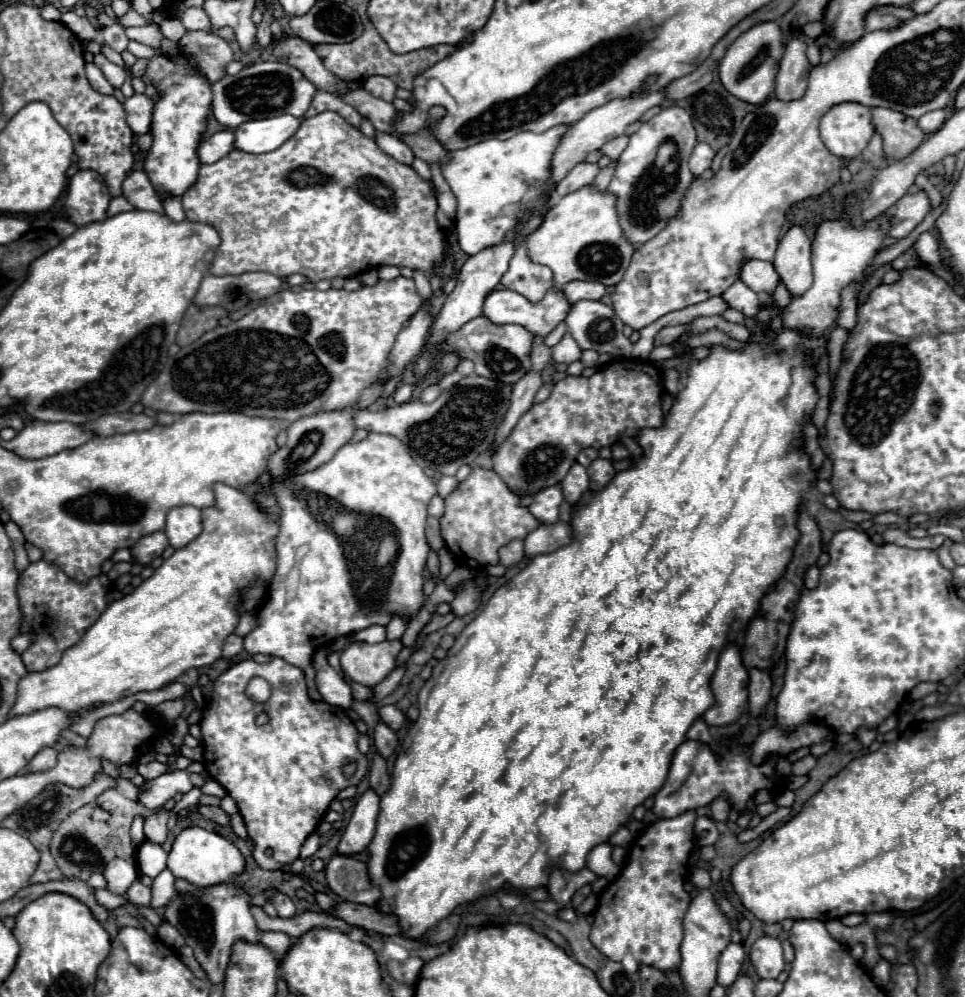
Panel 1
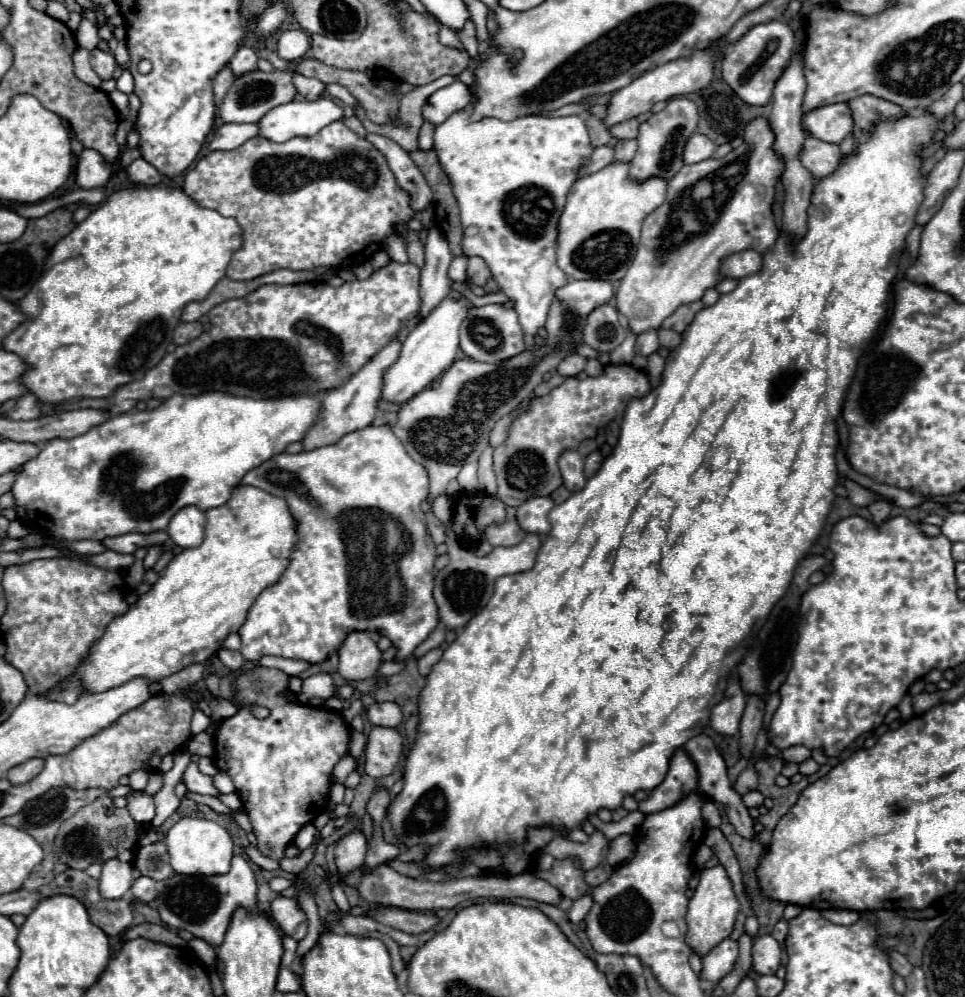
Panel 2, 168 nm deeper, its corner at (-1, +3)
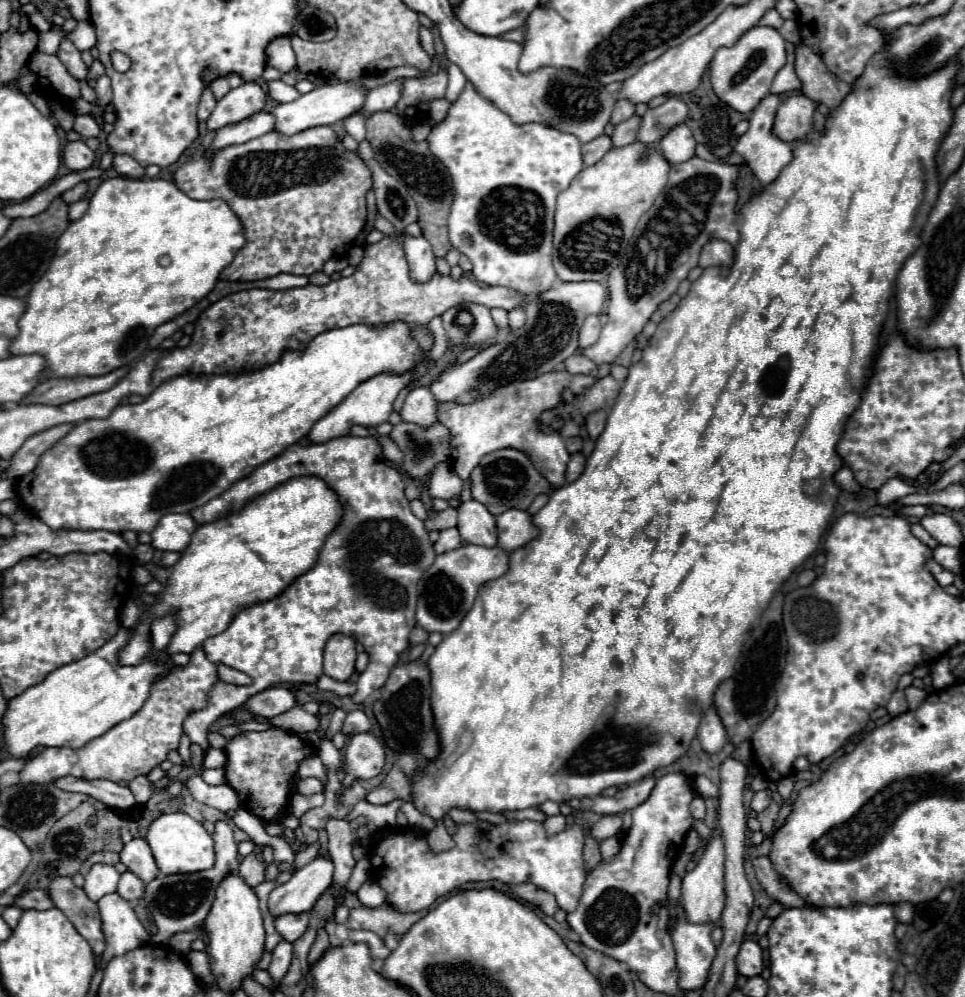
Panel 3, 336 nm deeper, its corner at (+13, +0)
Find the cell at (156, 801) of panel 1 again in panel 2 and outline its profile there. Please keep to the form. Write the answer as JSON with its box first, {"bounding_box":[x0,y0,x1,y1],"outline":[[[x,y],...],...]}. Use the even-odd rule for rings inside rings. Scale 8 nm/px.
{"bounding_box":[183,762,219,796],"outline":[[[191,762],[183,774],[183,784],[187,786],[189,792],[197,794],[209,794],[209,796],[219,796],[219,790],[213,786],[213,778],[205,776],[197,770],[197,764]]]}

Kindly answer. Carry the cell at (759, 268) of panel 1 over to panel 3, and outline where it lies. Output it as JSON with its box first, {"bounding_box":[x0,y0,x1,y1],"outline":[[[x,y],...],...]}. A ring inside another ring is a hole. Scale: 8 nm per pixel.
{"bounding_box":[699,239,733,273],"outline":[[[713,239],[703,245],[699,255],[699,267],[711,267],[711,265],[723,265],[725,273],[727,267],[733,261],[733,245],[721,239]]]}

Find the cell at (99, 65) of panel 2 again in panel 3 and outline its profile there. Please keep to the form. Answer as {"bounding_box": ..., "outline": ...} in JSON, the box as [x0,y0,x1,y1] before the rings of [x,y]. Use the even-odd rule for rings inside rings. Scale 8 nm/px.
{"bounding_box":[57,39,87,79],"outline":[[[63,39],[61,45],[59,45],[59,51],[57,51],[57,57],[59,61],[65,65],[65,69],[75,77],[75,79],[85,79],[87,75],[87,65],[83,63],[81,59],[81,53],[79,49],[69,41],[69,39]]]}

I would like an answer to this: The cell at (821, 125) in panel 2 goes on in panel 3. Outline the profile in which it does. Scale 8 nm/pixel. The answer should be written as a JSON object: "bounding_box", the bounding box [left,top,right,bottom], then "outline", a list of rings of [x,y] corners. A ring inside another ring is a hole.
{"bounding_box":[773,95,815,143],"outline":[[[787,95],[781,99],[781,105],[775,113],[773,135],[781,141],[795,143],[803,139],[813,129],[813,111],[815,103],[805,95]]]}

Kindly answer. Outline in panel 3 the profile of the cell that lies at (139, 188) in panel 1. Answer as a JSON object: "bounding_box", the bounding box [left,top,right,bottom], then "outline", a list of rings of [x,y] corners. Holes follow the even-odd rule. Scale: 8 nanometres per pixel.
{"bounding_box":[113,155,145,179],"outline":[[[115,155],[113,169],[123,177],[133,177],[133,179],[141,179],[145,175],[145,169],[129,155]]]}

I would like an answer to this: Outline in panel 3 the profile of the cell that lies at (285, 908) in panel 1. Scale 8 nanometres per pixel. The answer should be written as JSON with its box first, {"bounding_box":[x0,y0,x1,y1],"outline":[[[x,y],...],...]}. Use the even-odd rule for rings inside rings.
{"bounding_box":[275,913,309,943],"outline":[[[287,913],[287,915],[281,915],[275,919],[275,927],[277,931],[281,933],[281,937],[289,943],[297,941],[309,927],[309,913],[301,913],[301,915],[293,915],[293,913]]]}

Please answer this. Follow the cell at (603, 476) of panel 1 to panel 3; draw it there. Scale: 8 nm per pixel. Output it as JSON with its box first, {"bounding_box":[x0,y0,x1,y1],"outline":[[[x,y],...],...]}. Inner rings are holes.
{"bounding_box":[565,453,585,483],"outline":[[[573,453],[565,471],[565,483],[575,481],[583,473],[583,469],[585,469],[585,457],[581,453]]]}

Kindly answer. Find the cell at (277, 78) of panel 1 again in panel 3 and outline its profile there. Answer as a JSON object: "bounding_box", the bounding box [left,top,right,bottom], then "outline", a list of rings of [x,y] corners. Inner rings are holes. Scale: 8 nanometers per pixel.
{"bounding_box":[206,83,267,131],"outline":[[[243,83],[241,87],[229,91],[223,99],[217,101],[215,111],[206,121],[207,129],[216,131],[225,125],[251,117],[265,107],[265,99],[267,93],[259,87],[259,83]]]}

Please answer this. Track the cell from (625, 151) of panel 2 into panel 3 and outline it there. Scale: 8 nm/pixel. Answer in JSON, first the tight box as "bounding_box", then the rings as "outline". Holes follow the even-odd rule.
{"bounding_box":[613,115,641,147],"outline":[[[639,115],[629,117],[629,121],[621,121],[621,125],[617,125],[615,133],[613,133],[613,147],[623,147],[623,145],[633,143],[637,139],[639,125],[641,125]]]}

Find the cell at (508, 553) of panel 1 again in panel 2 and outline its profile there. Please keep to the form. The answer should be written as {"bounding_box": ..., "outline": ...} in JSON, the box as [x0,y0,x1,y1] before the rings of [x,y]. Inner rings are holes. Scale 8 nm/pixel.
{"bounding_box":[485,508,525,546],"outline":[[[515,508],[507,510],[507,520],[501,526],[487,528],[485,538],[491,546],[517,546],[525,538],[525,532],[515,520]]]}

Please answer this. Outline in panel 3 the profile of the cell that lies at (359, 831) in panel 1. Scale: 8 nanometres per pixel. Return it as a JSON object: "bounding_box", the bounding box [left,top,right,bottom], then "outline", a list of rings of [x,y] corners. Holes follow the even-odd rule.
{"bounding_box":[269,857,333,917],"outline":[[[317,857],[303,869],[295,871],[293,877],[277,885],[269,893],[269,913],[281,917],[285,913],[303,913],[311,911],[317,897],[327,891],[333,879],[333,861]]]}

